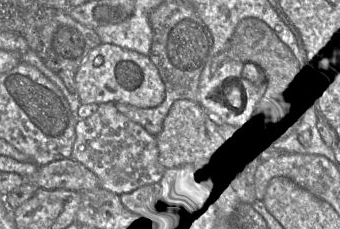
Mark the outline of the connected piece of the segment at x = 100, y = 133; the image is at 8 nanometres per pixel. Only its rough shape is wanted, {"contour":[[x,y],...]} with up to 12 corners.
{"contour":[[98,104],[71,158],[117,195],[161,185],[156,137]]}

